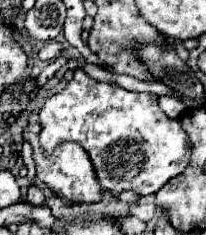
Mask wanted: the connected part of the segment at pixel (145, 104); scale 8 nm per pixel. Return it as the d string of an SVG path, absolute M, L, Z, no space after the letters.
M78 67L74 69L74 79L62 91L48 97L44 101L44 107L38 111L38 123L42 125L42 131L38 135L40 147L46 155L52 155L54 149L62 143L74 141L82 145L90 155L104 189L112 191L114 195L120 191L134 191L140 197L152 195L162 189L172 177L180 175L190 161L190 141L180 125L180 119L170 119L166 113L162 113L156 99L158 97L152 93L134 93L118 85L98 83Z

